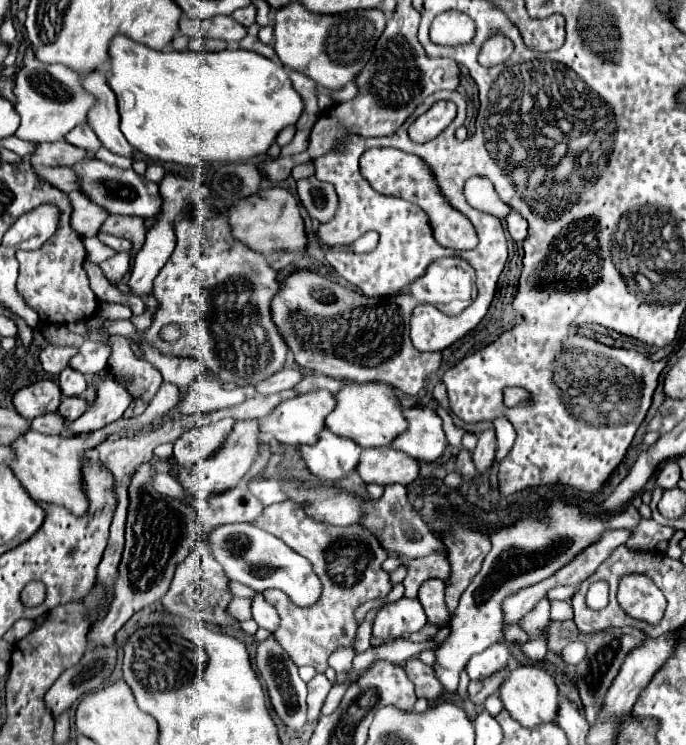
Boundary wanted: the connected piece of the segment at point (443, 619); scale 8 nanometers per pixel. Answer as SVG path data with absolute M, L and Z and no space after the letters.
M440 579L424 581L418 599L426 611L428 623L436 623L436 627L440 629L450 623L450 611L446 611L446 603L444 603L444 583Z

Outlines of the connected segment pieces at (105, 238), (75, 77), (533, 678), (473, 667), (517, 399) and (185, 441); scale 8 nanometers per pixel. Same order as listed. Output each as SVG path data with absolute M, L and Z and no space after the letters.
M98 233L98 239L112 247L114 251L132 251L132 243L128 239L120 239L120 237L114 237L114 235L108 235L108 233Z
M30 45L24 51L20 71L26 73L18 73L14 79L14 109L20 115L20 127L16 131L16 137L32 143L62 141L68 131L72 131L86 119L88 109L94 105L94 97L80 87L80 75L76 71L58 63L38 63Z
M520 665L514 671L510 671L508 679L500 685L500 699L504 703L504 709L524 727L550 723L554 721L554 715L558 711L558 687L552 675L536 665Z
M502 639L502 643L494 643L494 647L470 657L466 671L470 675L470 679L484 679L488 675L494 675L498 671L502 671L506 665L510 665L510 649L506 639Z
M510 387L510 389L504 391L504 405L506 407L516 407L518 403L526 401L528 397L530 397L530 393L526 389L522 389L522 387Z
M222 419L206 427L184 431L174 441L174 459L184 467L194 467L220 447L220 443L232 431L232 427L234 419Z

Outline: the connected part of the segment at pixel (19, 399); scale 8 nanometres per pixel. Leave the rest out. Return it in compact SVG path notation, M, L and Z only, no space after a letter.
M34 381L18 389L12 397L16 411L24 419L34 419L38 415L54 413L60 405L60 387L54 381Z

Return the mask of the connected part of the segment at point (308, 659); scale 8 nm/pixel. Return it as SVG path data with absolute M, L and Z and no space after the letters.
M290 501L266 507L264 513L254 521L254 525L276 535L290 549L306 557L322 583L322 595L318 603L310 607L298 607L290 603L290 597L278 589L266 589L262 595L270 605L276 607L280 615L280 627L274 631L274 639L278 641L278 645L282 645L282 649L298 667L312 665L318 673L324 673L328 667L328 657L338 647L354 647L358 631L358 623L354 619L356 609L366 601L382 599L392 591L390 575L380 567L388 553L364 527L352 525L340 529L316 523L304 513L300 505Z

